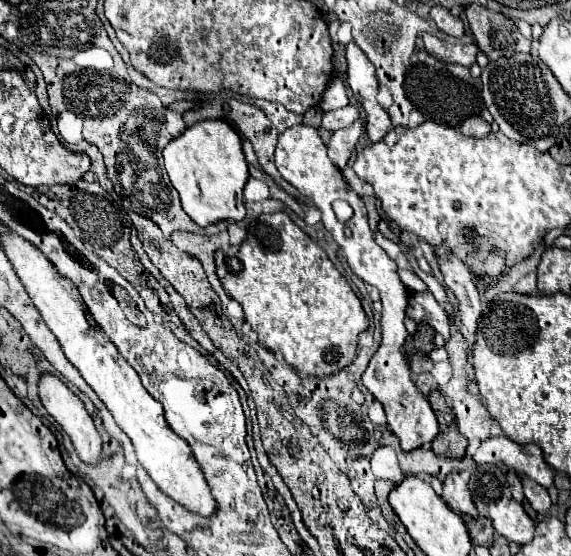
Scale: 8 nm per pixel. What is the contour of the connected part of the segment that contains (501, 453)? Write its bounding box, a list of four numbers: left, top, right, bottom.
[473,436,555,488]

